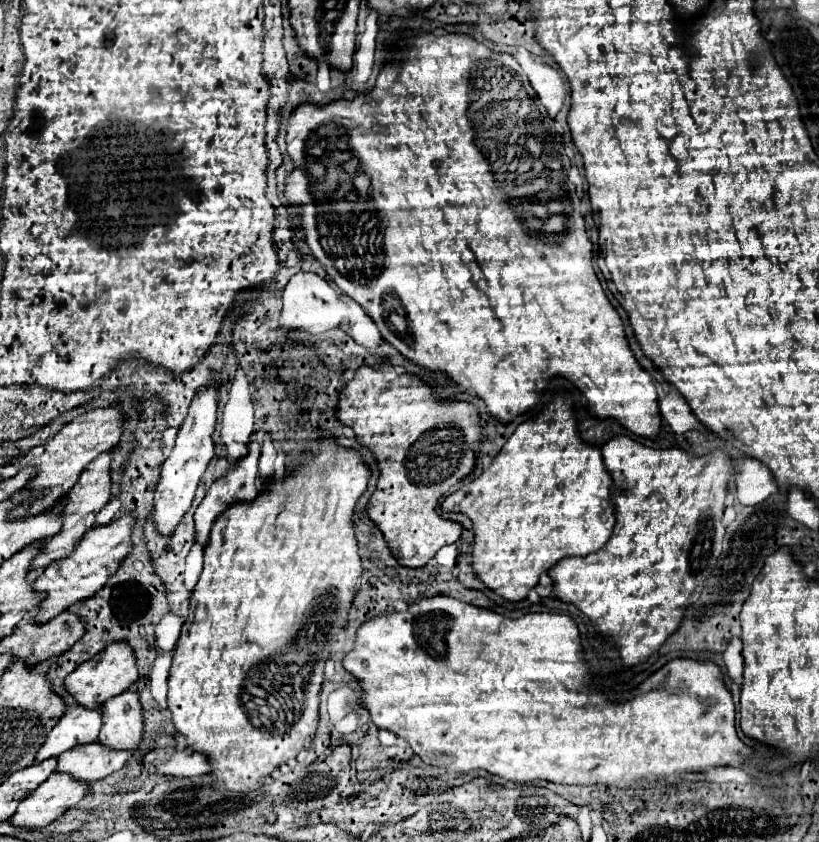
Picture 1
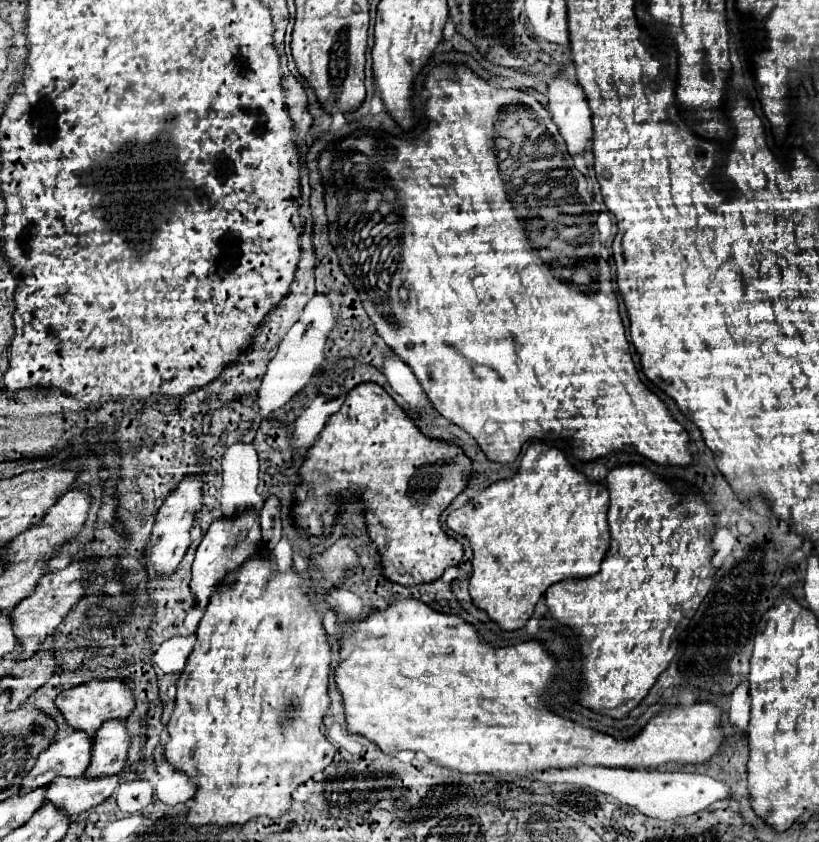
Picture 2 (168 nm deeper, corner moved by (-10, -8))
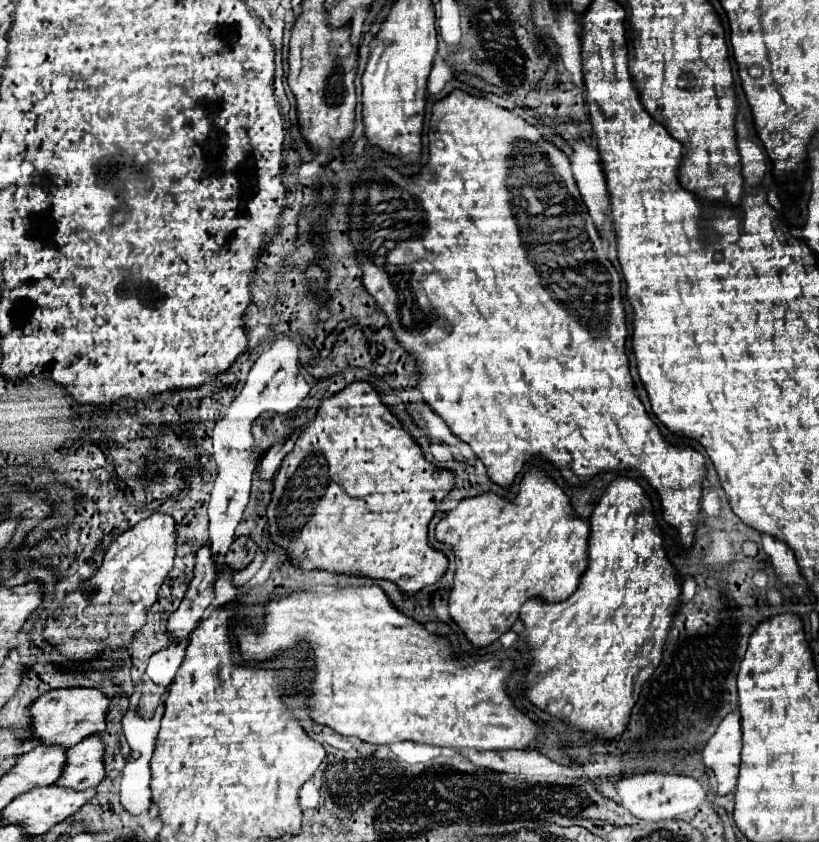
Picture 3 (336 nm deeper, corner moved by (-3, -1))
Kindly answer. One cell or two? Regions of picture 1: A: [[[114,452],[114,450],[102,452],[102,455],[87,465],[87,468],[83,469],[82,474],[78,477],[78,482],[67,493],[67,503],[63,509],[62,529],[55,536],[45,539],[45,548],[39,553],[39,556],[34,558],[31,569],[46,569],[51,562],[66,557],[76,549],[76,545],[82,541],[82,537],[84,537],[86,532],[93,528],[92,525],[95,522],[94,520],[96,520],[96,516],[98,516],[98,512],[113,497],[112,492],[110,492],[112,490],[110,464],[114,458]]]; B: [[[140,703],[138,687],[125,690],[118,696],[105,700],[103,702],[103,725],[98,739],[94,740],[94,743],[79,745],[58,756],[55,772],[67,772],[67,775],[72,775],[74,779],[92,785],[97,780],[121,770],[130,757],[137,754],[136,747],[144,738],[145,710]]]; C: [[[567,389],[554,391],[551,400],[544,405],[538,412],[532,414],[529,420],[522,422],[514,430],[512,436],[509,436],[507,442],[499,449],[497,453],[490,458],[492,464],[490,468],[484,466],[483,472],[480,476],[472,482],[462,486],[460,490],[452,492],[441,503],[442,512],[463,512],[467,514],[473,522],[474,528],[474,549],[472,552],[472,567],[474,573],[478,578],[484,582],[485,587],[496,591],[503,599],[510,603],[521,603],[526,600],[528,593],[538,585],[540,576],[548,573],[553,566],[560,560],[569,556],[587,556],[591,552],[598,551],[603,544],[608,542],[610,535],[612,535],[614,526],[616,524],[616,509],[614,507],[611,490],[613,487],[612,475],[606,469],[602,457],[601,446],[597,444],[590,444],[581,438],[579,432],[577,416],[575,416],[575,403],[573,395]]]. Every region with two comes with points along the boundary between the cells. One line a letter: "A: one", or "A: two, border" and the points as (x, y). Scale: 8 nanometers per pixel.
A: one
B: two, border (96, 739), (111, 748), (135, 748)
C: one

